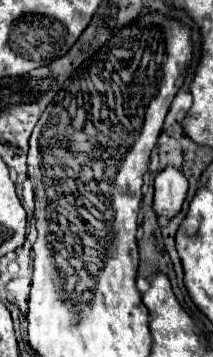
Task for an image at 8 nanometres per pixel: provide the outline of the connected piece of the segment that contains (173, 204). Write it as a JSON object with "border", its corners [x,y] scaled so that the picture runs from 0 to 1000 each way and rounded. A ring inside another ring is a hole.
{"border":[[[784,465],[728,499],[728,560],[718,560],[728,599],[737,605],[784,599],[793,611],[822,611],[850,594],[869,543],[878,543],[869,493],[831,482],[812,465]]]}

